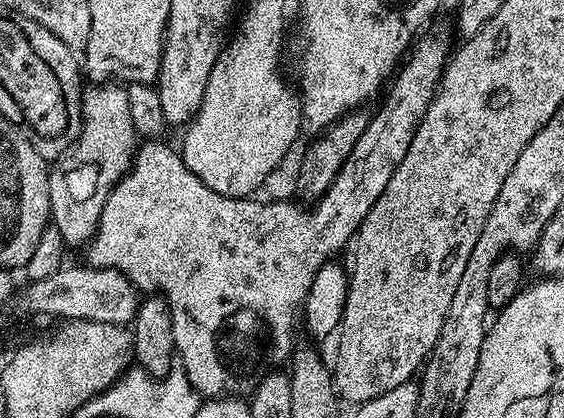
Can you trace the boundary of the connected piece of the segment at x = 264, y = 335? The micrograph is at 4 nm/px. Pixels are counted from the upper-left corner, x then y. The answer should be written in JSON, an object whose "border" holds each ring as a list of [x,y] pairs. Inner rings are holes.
{"border":[[[435,22],[413,41],[406,61],[391,79],[392,87],[391,82],[387,87],[388,95],[386,90],[379,99],[376,115],[373,113],[369,117],[366,132],[358,136],[358,144],[354,144],[338,176],[334,176],[334,184],[309,205],[312,206],[309,210],[292,202],[255,202],[257,199],[252,196],[222,196],[214,192],[214,188],[206,188],[206,184],[186,168],[177,147],[175,150],[167,146],[164,140],[139,143],[132,166],[110,192],[106,208],[102,208],[96,235],[86,247],[86,262],[89,266],[121,270],[137,291],[148,292],[144,290],[151,286],[160,289],[157,291],[167,298],[174,320],[174,344],[179,365],[197,394],[205,399],[251,395],[265,371],[279,367],[276,366],[279,362],[289,361],[297,341],[296,320],[298,324],[298,315],[315,274],[327,262],[333,261],[347,242],[349,245],[355,239],[370,208],[374,208],[378,196],[382,196],[386,184],[390,184],[394,168],[398,168],[402,156],[410,152],[410,140],[414,140],[414,132],[434,100],[444,67],[454,50],[453,27],[449,23],[447,26],[444,22]]]}

